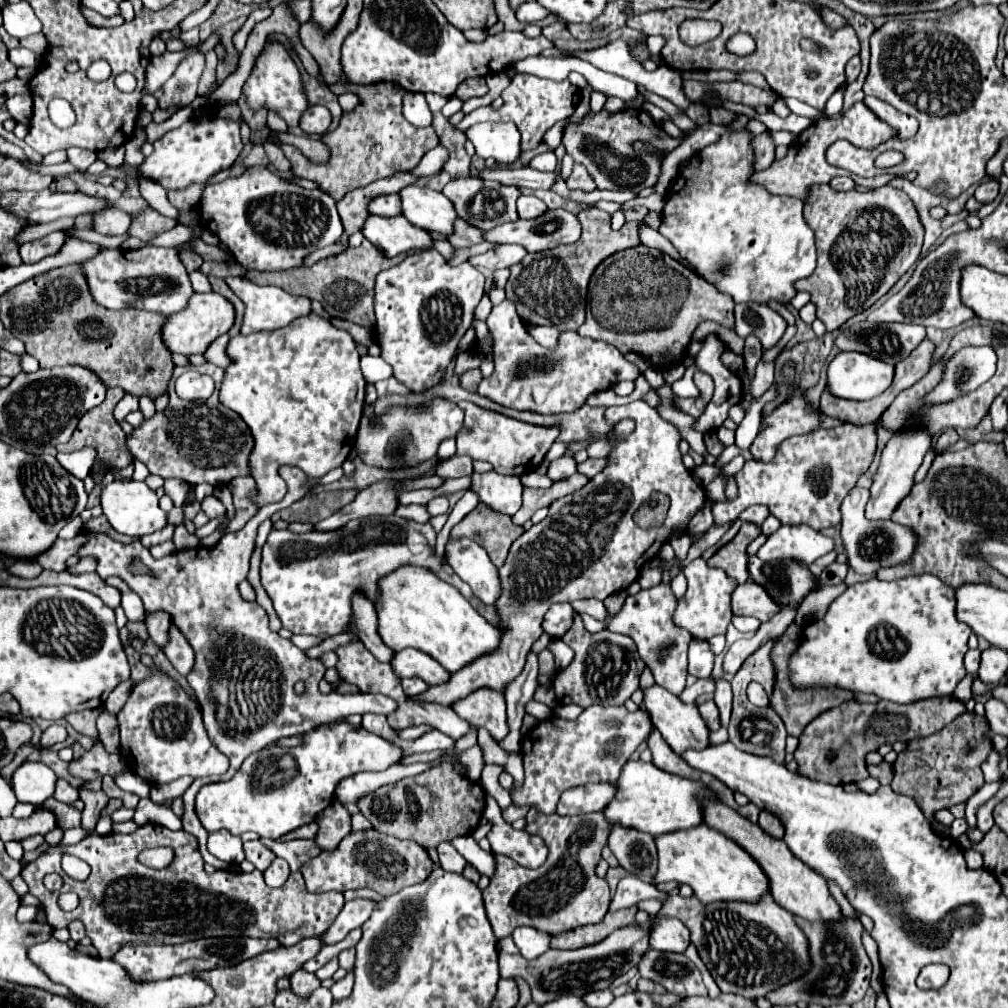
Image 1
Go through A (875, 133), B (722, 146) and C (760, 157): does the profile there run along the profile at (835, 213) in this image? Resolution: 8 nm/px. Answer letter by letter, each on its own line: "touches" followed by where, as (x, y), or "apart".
A: touches (811, 185)
B: touches (814, 243)
C: apart

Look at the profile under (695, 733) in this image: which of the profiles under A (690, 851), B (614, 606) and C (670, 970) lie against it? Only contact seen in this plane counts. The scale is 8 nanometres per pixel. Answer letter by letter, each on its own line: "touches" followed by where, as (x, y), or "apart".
A: apart
B: apart
C: apart

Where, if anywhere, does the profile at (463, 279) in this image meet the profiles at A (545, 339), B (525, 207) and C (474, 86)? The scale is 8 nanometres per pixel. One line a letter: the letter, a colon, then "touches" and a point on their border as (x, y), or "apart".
A: apart
B: apart
C: apart

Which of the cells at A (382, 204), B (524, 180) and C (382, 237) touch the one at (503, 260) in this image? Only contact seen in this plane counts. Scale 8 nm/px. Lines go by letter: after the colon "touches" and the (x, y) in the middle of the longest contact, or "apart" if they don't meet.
A: apart
B: apart
C: apart

